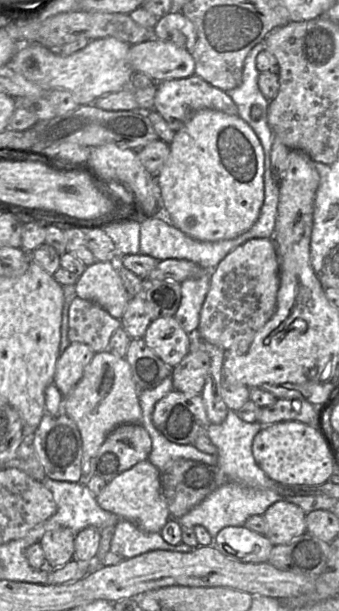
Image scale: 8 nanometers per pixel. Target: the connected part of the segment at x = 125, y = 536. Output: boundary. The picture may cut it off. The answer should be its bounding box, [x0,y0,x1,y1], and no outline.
[109,520,196,559]

